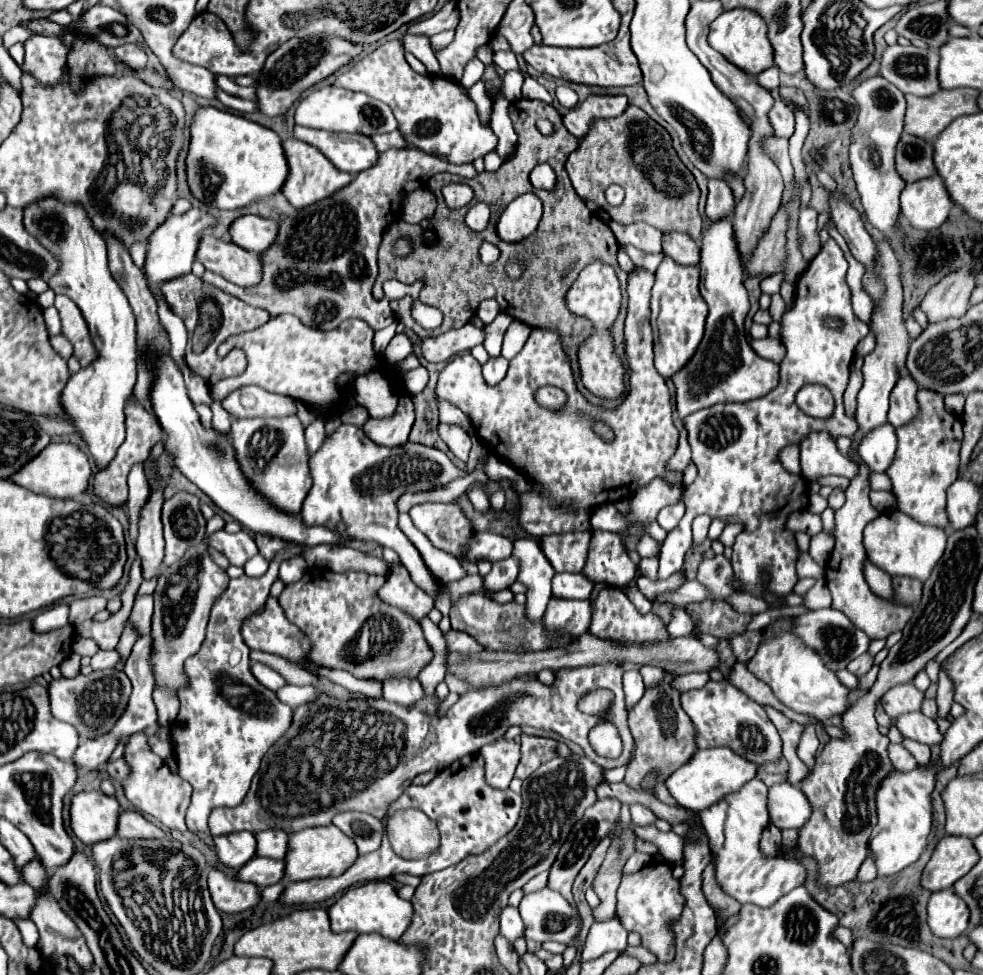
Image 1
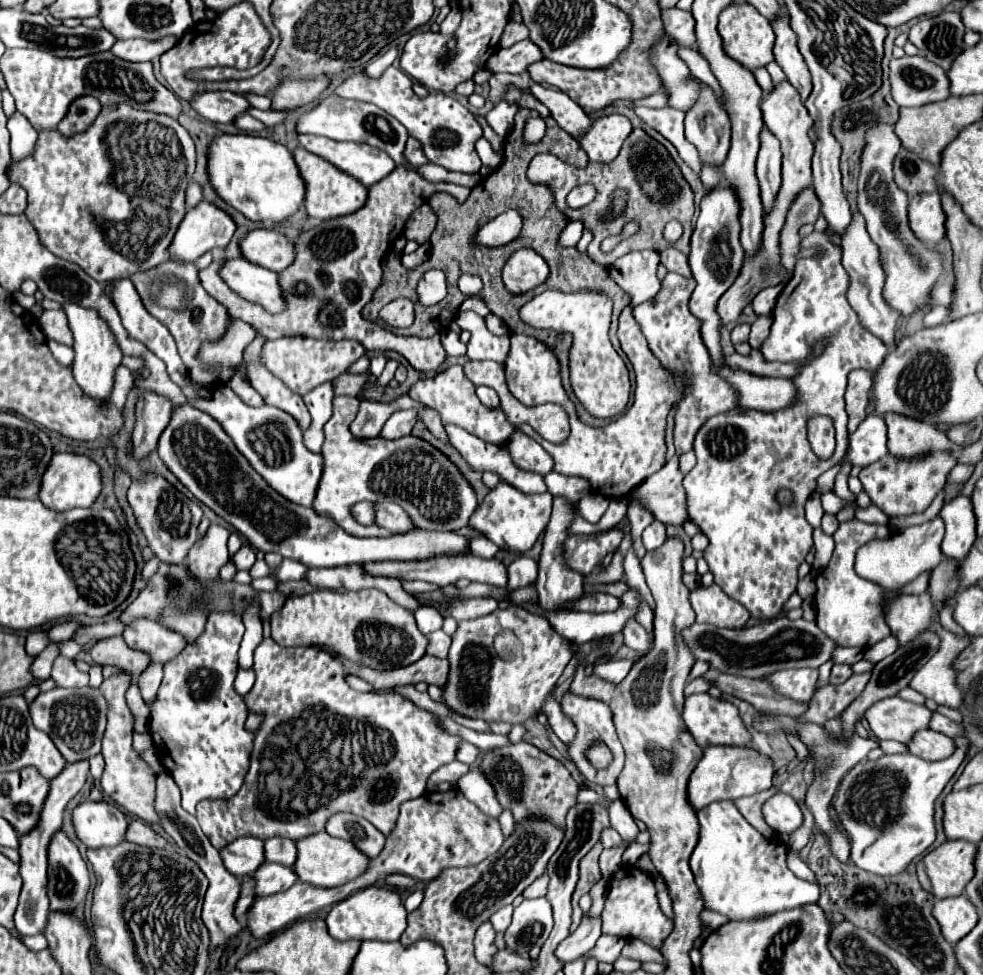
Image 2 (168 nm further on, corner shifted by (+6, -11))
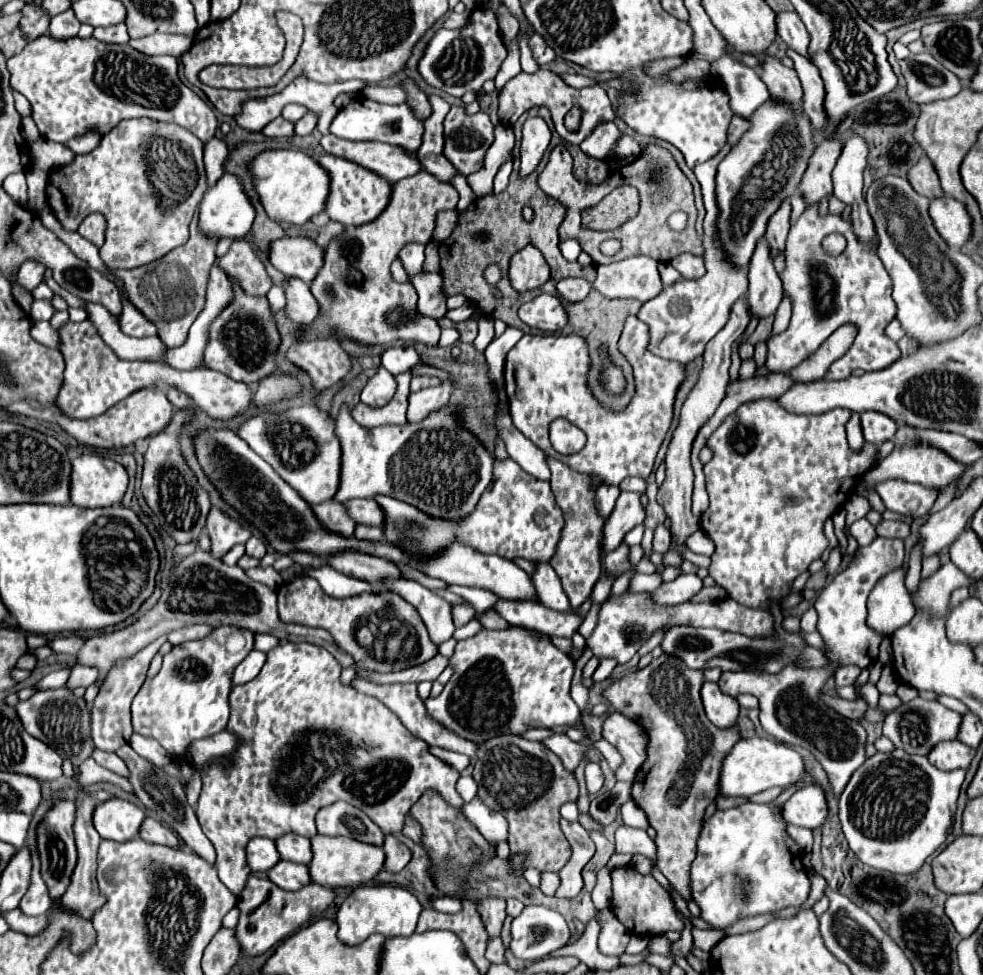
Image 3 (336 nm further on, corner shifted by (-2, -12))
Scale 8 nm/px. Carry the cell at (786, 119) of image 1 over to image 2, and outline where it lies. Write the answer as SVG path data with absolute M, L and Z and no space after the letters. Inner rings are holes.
M762 129L760 133L760 151L758 151L758 159L756 159L756 177L760 183L760 197L762 197L762 205L764 211L772 211L774 209L774 201L780 189L780 161L782 159L782 151L778 147L778 139L774 139L774 135L770 135L770 131Z

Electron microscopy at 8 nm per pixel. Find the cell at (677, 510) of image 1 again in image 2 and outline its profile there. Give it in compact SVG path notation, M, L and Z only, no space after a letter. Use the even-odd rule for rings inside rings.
M654 521L650 523L644 533L642 533L642 543L646 547L646 551L652 551L652 549L658 549L662 545L662 539L666 539L666 527L664 523L660 521Z

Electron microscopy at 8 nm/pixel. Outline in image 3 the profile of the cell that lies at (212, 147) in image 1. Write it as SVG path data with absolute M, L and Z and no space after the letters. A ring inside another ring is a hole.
M290 148L264 150L248 162L248 172L254 180L254 188L260 196L260 204L264 206L270 220L280 224L302 226L314 214L324 210L330 178L326 170L320 164L316 164L306 152L290 150Z

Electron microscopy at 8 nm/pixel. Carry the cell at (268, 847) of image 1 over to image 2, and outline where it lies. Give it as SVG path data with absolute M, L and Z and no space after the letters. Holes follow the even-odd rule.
M272 837L264 843L264 857L270 863L292 867L296 861L296 841L284 837Z

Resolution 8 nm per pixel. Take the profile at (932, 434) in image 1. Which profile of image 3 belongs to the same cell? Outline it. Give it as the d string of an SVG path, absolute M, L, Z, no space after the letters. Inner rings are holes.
M884 480L884 484L876 484L876 492L888 510L912 518L928 514L938 496L932 488L922 488L920 484L906 480Z

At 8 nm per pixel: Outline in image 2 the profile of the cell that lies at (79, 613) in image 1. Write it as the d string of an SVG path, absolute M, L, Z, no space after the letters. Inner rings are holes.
M58 623L58 625L54 625L52 629L50 629L50 643L60 643L60 641L64 641L64 639L70 639L72 635L74 635L74 631L76 631L76 627L78 627L78 623Z

